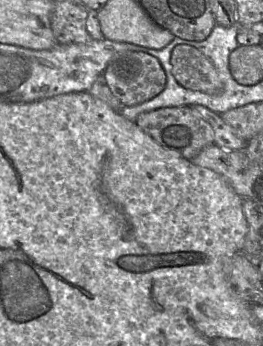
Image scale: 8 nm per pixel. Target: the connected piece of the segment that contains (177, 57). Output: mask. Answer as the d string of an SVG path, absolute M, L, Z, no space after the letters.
M176 46L171 54L171 66L174 78L186 89L210 95L223 89L211 60L192 46Z

